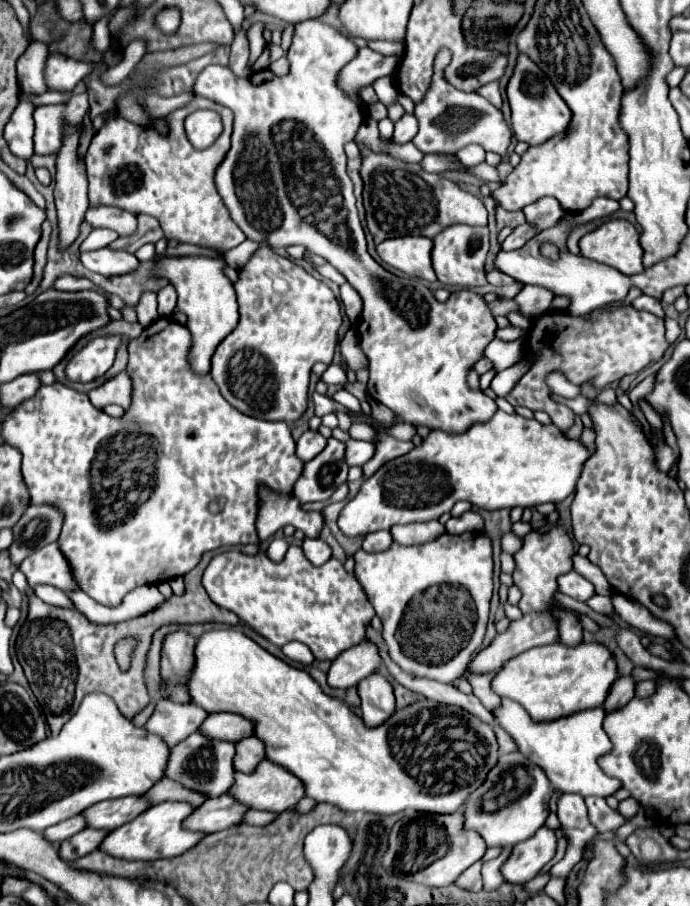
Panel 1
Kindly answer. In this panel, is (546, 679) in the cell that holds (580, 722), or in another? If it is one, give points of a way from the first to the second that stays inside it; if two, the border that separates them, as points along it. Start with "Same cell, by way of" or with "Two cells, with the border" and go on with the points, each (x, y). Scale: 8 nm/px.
Two cells, with the border (502, 699), (509, 698), (521, 704), (524, 710), (532, 717), (532, 720), (535, 721), (557, 720), (585, 709), (602, 706)

